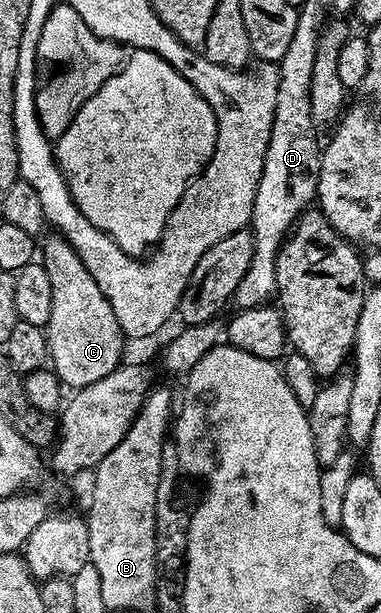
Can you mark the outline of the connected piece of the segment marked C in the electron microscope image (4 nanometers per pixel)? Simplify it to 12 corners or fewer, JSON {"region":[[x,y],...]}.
{"region":[[62,235],[39,247],[51,281],[52,370],[86,387],[122,366],[103,289]]}

